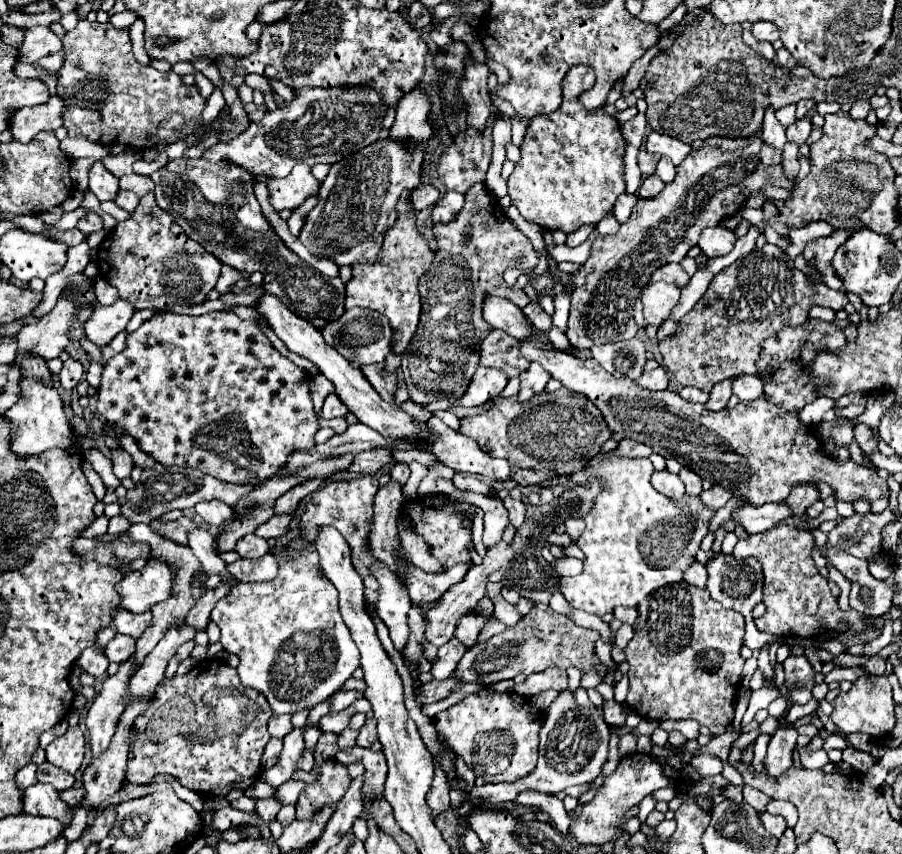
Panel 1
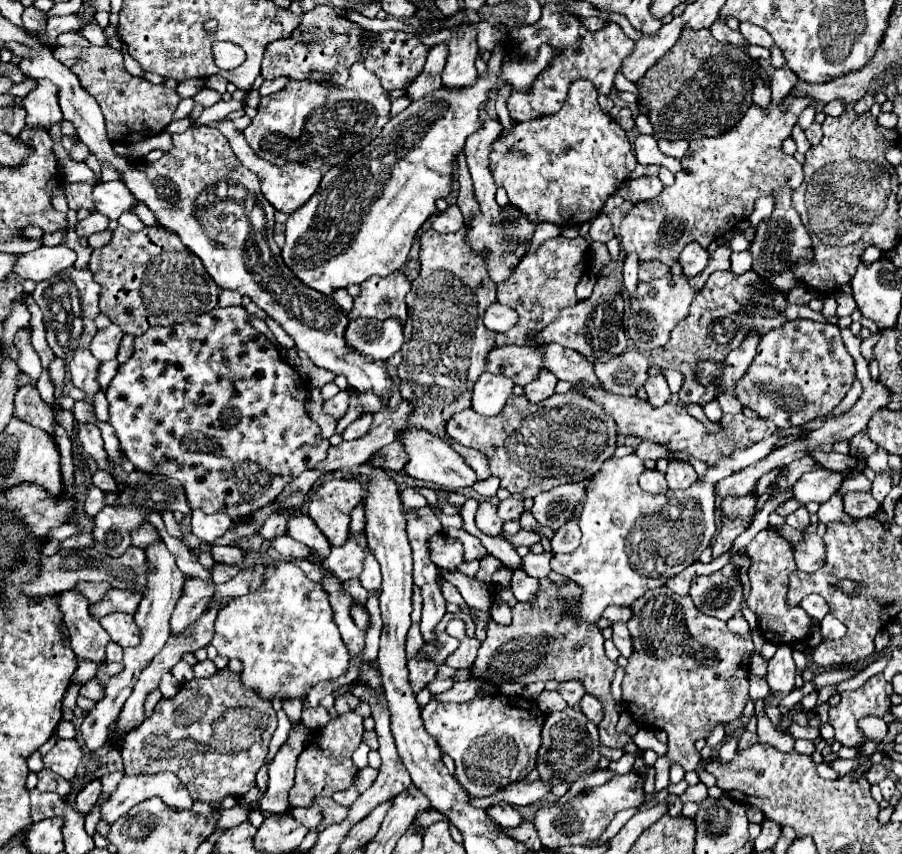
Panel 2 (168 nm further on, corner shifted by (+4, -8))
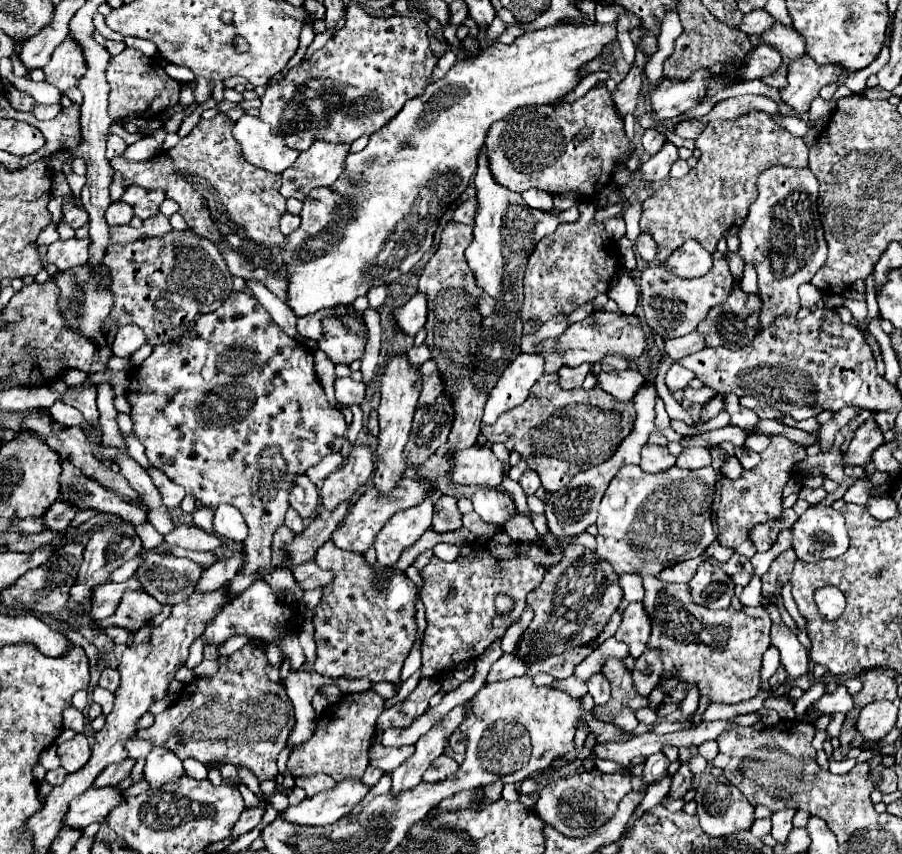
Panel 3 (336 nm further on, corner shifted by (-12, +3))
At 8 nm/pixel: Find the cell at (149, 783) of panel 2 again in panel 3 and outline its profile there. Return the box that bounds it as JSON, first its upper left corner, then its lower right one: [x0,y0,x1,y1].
[144,747,184,787]

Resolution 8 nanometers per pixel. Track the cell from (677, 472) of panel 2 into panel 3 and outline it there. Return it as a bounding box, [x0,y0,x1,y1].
[676,447,712,469]

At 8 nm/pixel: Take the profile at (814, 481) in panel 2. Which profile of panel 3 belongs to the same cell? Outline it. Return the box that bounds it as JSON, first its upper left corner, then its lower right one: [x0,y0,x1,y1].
[844,413,884,465]

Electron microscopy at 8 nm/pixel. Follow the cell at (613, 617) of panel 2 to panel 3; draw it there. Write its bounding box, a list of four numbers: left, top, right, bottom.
[620,573,644,601]

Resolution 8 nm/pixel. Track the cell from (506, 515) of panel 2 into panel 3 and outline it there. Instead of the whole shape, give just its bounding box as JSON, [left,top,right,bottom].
[518,469,540,495]

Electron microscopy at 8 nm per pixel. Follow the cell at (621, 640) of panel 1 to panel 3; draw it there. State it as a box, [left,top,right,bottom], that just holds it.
[614,603,650,657]

